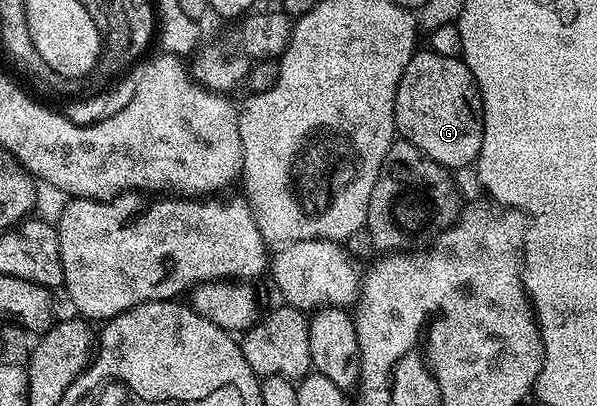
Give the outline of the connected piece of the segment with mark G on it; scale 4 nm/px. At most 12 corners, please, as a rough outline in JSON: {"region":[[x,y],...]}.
{"region":[[412,55],[396,133],[446,170],[476,163],[483,108],[461,58]]}

